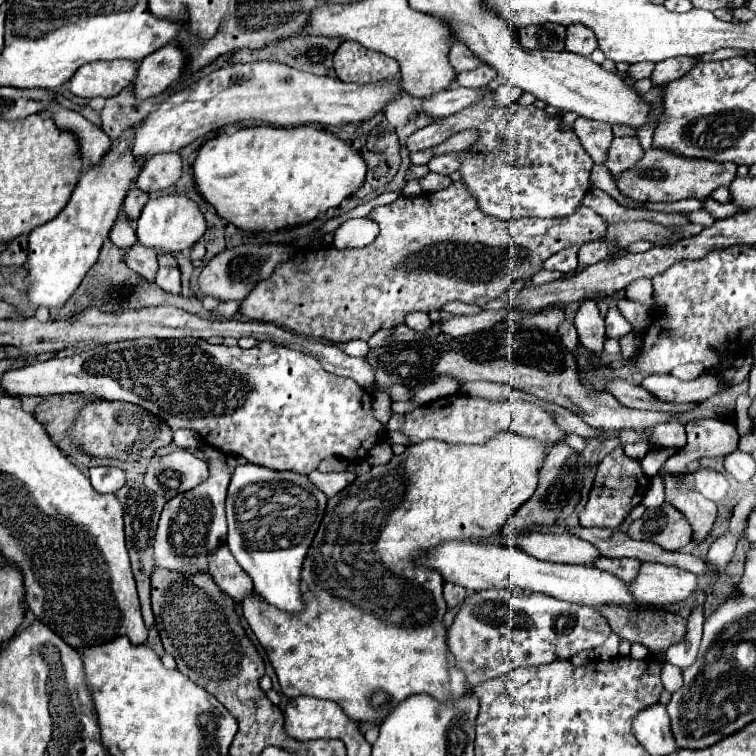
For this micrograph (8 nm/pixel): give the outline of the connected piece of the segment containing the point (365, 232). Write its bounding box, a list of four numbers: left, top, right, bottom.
[335,218,379,248]

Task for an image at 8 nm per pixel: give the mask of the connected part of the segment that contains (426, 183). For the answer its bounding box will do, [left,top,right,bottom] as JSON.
[419,172,451,194]

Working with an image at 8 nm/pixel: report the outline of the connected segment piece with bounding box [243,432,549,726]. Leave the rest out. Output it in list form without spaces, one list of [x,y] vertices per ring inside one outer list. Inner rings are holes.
[[[497,432],[485,444],[447,444],[441,440],[425,440],[425,442],[407,446],[403,454],[393,456],[387,464],[373,466],[367,474],[357,476],[353,484],[349,484],[345,490],[341,490],[333,498],[329,498],[319,532],[315,534],[315,540],[307,552],[307,560],[303,566],[301,588],[303,588],[303,598],[307,600],[307,612],[303,612],[303,616],[287,616],[287,612],[275,612],[275,608],[267,608],[267,604],[263,604],[263,600],[259,600],[255,594],[243,600],[243,616],[249,622],[261,646],[267,650],[283,694],[289,698],[295,698],[299,694],[309,694],[315,698],[335,700],[349,718],[357,722],[371,722],[375,726],[381,724],[397,708],[397,704],[401,704],[405,698],[413,694],[429,694],[443,704],[463,698],[467,694],[467,680],[465,680],[465,674],[459,672],[459,668],[455,666],[455,658],[447,648],[447,636],[445,636],[447,630],[443,626],[443,616],[445,616],[445,600],[441,594],[443,578],[437,572],[429,572],[413,564],[411,556],[423,548],[429,548],[431,544],[437,544],[439,540],[479,540],[479,538],[487,538],[495,534],[505,524],[505,520],[521,504],[525,504],[535,492],[537,482],[539,482],[539,470],[547,456],[547,448],[549,446],[537,438],[515,436],[513,432]]]

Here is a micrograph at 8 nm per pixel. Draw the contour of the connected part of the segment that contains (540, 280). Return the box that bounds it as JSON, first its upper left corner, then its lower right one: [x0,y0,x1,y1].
[531,270,562,285]

